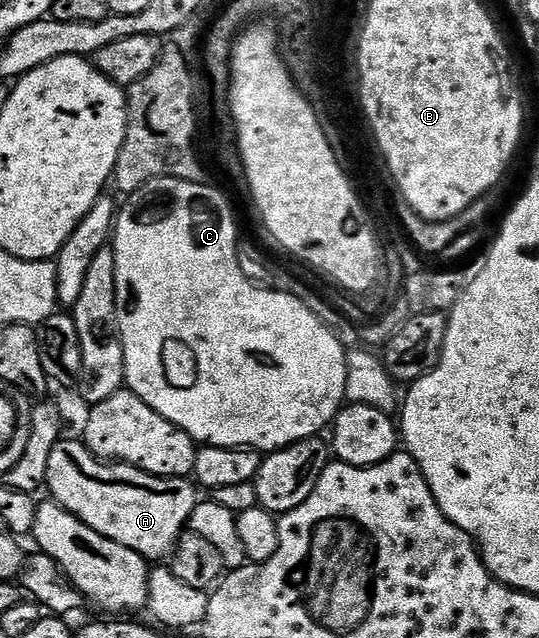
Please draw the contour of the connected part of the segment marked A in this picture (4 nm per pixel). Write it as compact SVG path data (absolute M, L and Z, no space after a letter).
M83 440L57 442L50 452L46 489L52 492L49 493L51 500L57 501L62 508L86 523L86 527L98 531L98 535L106 539L114 539L114 543L122 543L122 547L130 547L130 551L138 551L145 559L167 558L175 550L198 503L198 489L191 480L183 477L155 477L146 471L135 469L133 465L105 464L91 453Z

